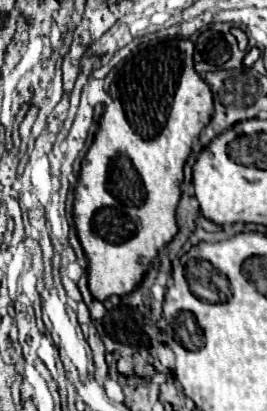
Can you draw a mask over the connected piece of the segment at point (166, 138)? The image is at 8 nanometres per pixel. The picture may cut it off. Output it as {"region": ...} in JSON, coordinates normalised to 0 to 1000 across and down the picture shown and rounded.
{"region":[[[622,92],[524,107],[427,170],[412,253],[397,258],[352,350],[307,389],[300,433],[277,462],[277,545],[330,628],[330,701],[352,725],[464,720],[509,706],[569,647],[577,623],[659,574],[659,501],[674,491],[689,399],[719,350],[801,277],[801,243],[779,204],[727,170],[727,102]]]}

